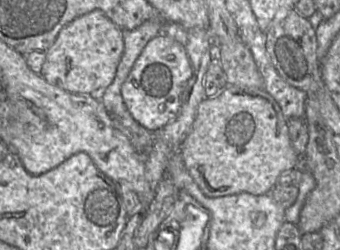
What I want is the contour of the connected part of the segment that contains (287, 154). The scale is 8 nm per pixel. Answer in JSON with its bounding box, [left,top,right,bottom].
[180,85,300,197]

